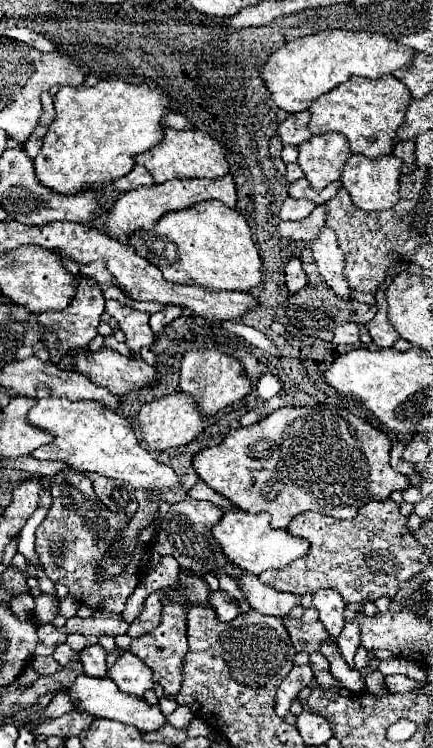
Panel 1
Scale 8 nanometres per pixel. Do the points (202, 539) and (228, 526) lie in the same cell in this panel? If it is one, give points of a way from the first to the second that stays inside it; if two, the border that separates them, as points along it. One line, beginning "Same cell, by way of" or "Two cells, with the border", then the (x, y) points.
Two cells, with the border (224, 512), (220, 521), (212, 528), (212, 536), (218, 541), (224, 556), (243, 571)

